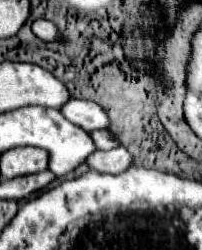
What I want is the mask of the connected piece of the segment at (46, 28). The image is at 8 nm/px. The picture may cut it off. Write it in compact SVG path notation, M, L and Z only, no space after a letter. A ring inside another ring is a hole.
M37 19L37 21L33 21L31 31L33 31L39 39L43 39L43 41L53 41L53 39L59 37L57 27L55 27L51 21L47 21L47 19Z

